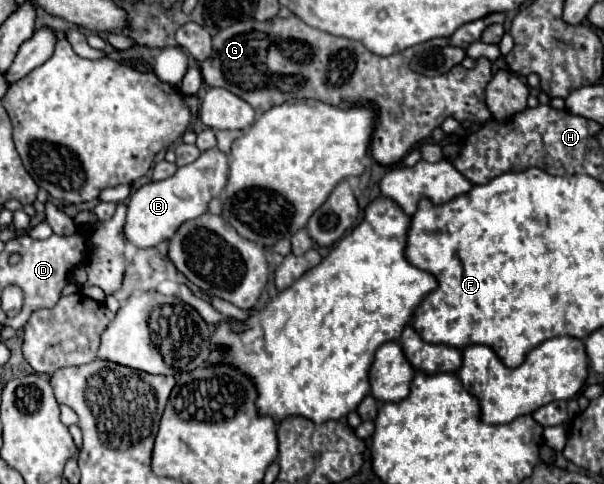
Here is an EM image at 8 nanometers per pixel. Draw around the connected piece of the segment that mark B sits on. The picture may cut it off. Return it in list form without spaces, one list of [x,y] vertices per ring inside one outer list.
[[[213,148],[201,152],[201,156],[195,162],[177,168],[177,172],[167,180],[149,182],[137,188],[129,200],[129,214],[123,230],[125,238],[137,248],[151,248],[163,240],[169,240],[183,222],[199,218],[209,212],[209,202],[217,198],[227,184],[227,172],[227,154]]]

